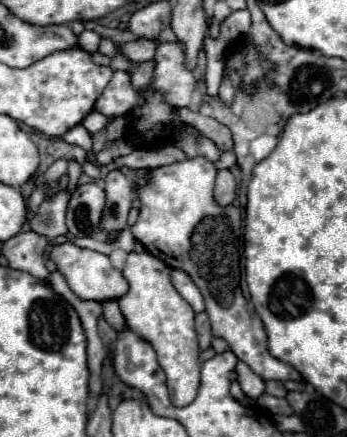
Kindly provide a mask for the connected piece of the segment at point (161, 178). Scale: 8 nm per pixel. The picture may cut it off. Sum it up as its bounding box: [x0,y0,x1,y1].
[130,156,300,382]

